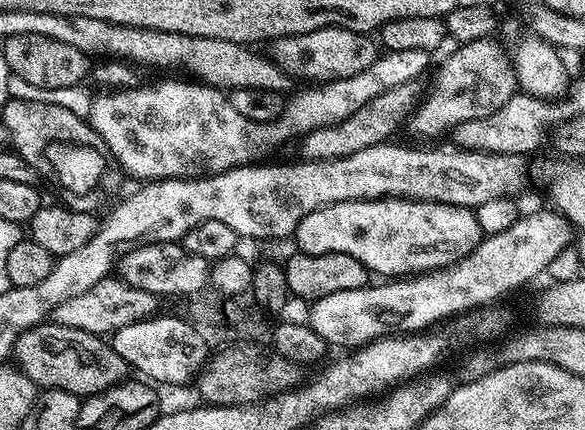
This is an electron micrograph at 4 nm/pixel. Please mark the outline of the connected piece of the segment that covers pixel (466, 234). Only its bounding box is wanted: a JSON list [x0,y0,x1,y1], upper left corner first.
[292,198,484,278]

